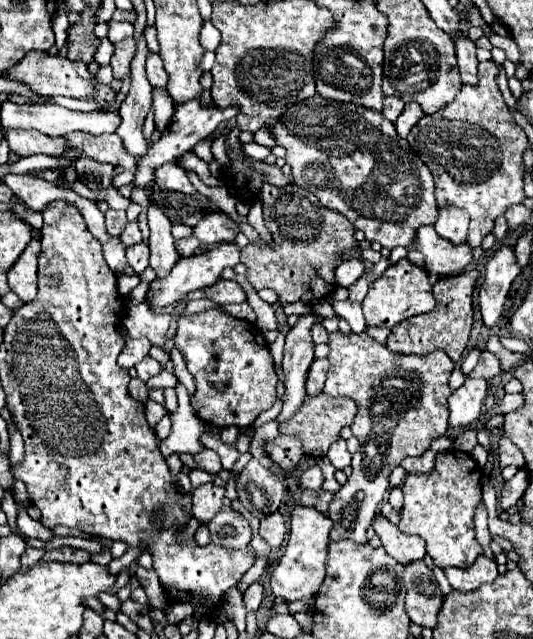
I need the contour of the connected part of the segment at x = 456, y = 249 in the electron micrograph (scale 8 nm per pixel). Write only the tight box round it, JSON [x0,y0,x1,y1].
[413,226,471,276]

